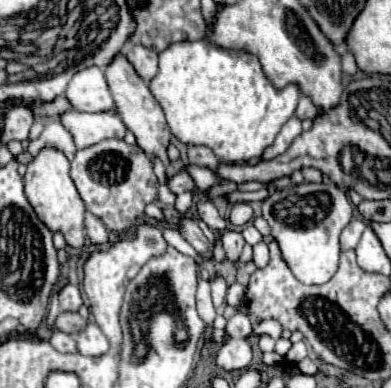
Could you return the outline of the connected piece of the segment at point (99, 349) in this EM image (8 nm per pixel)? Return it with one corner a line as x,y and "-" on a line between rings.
89,322
83,332
75,336
79,352
85,356
101,356
109,350
109,340
101,332
101,328
95,322

